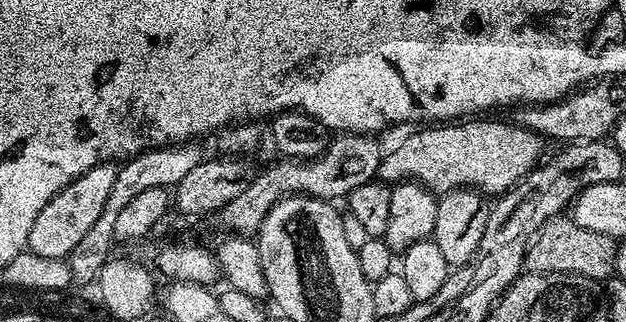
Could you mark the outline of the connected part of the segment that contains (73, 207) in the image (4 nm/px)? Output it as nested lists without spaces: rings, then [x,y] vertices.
[[[101,163],[88,173],[76,177],[40,213],[36,216],[36,221],[32,221],[32,233],[28,233],[27,248],[36,257],[52,257],[53,259],[66,259],[76,245],[88,234],[88,229],[96,221],[100,221],[100,213],[104,211],[104,205],[108,201],[108,193],[112,193],[112,184],[116,182],[118,167],[114,163]]]

